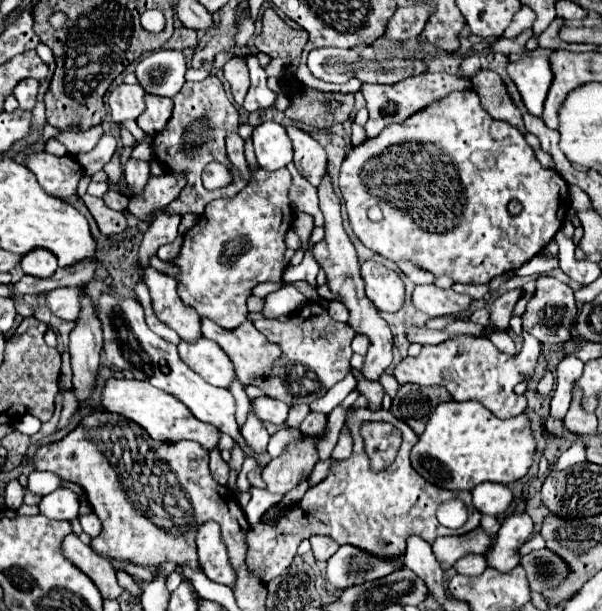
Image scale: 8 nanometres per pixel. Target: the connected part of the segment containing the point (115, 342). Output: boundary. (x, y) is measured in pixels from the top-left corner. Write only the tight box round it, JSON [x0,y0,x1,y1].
[100,293,271,487]

